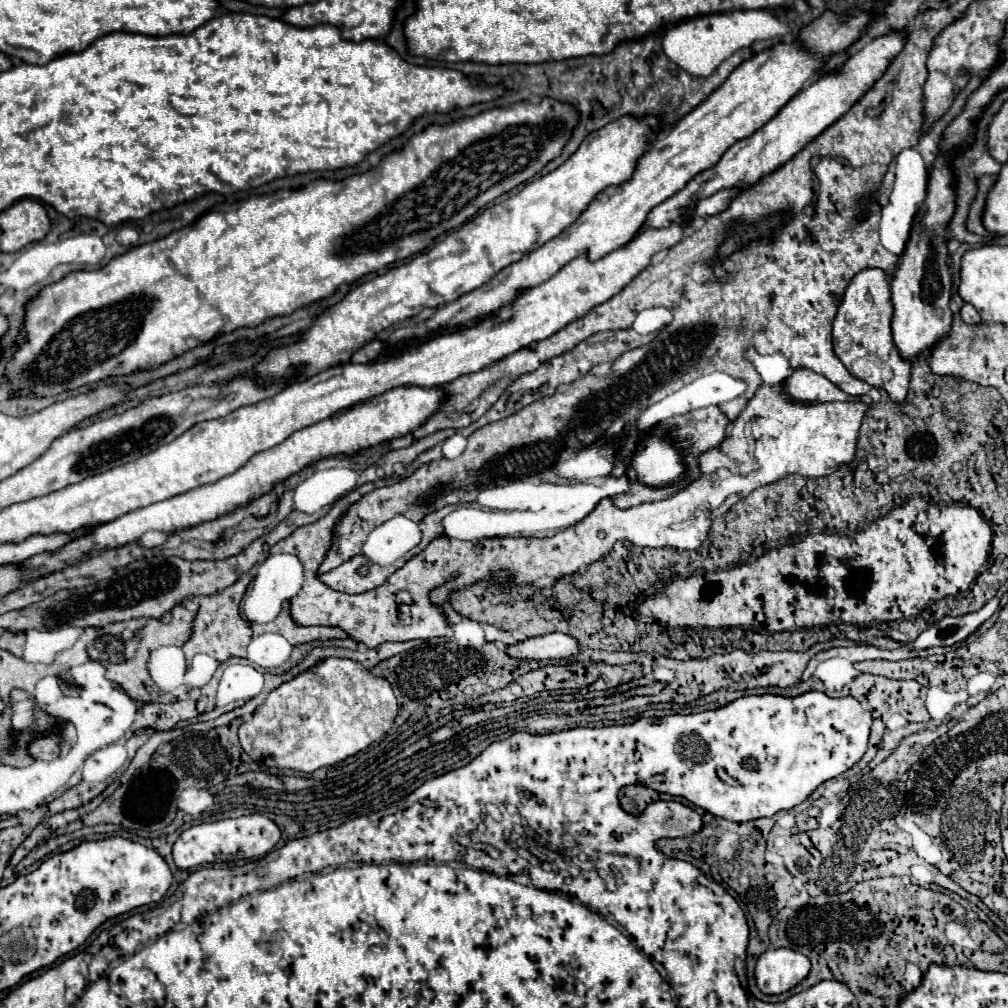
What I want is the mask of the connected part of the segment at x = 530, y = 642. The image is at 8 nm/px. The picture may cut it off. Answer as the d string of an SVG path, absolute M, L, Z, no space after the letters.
M548 633L542 637L530 637L518 645L510 647L512 657L516 659L574 659L580 653L578 641L564 633Z

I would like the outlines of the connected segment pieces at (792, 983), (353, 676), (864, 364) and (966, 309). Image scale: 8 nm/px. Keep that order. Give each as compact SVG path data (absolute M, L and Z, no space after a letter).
M770 949L758 957L756 985L766 995L794 989L810 971L810 961L794 949Z
M330 657L274 689L252 719L242 723L238 735L242 749L254 761L312 773L366 749L392 727L396 713L398 705L388 681L372 677L356 661Z
M864 269L850 281L844 293L844 299L834 319L832 343L836 357L854 377L878 389L884 389L892 401L904 405L910 383L910 363L904 361L896 349L890 331L890 319L892 319L890 279L882 269Z
M968 303L962 305L962 309L958 311L958 315L960 315L960 319L962 319L964 323L980 323L980 315L978 315L976 309L974 309L972 305L968 305Z

